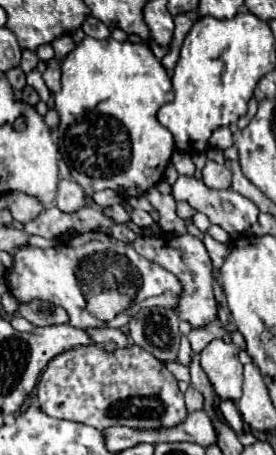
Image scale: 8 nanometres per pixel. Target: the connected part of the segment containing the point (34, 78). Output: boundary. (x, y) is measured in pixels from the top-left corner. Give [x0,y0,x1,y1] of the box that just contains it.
[27,70,49,102]

